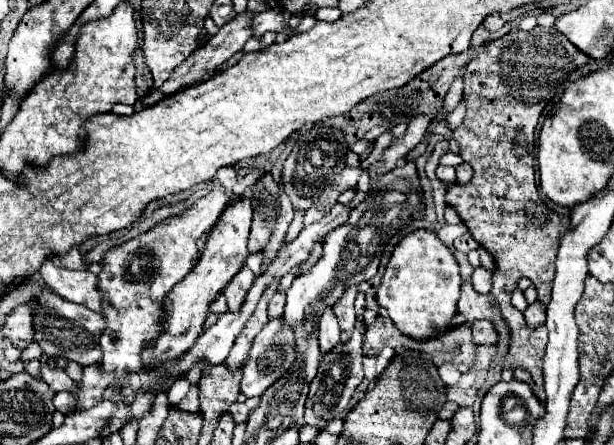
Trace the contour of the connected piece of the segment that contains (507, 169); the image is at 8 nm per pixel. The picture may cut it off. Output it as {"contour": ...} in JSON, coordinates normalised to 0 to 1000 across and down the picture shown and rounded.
{"contour":[[[904,61],[826,74],[790,97],[783,119],[757,151],[754,231],[761,254],[754,276],[738,294],[738,312],[751,335],[748,348],[770,375],[770,402],[757,416],[731,416],[728,465],[744,474],[770,537],[806,582],[809,604],[803,609],[800,663],[832,744],[819,825],[849,825],[862,834],[862,865],[884,906],[881,807],[891,775],[891,735],[881,730],[865,739],[855,726],[855,708],[832,685],[832,658],[849,622],[862,622],[875,645],[878,676],[894,681],[904,622],[904,573],[930,497],[897,474],[878,443],[868,375],[871,281],[923,169],[956,137],[959,128]]]}

